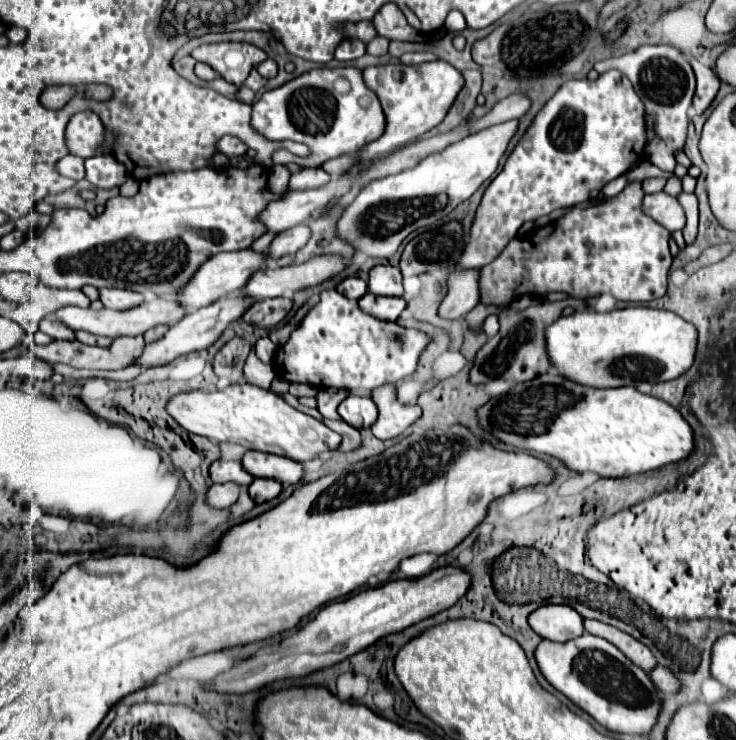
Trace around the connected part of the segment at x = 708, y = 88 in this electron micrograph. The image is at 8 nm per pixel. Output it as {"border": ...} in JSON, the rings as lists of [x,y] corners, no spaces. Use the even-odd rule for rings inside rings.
{"border":[[[690,60],[690,64],[692,64],[692,68],[694,68],[696,82],[698,82],[698,84],[696,84],[696,96],[694,96],[692,106],[694,106],[696,114],[704,114],[706,108],[712,104],[714,96],[718,94],[720,82],[716,80],[716,76],[714,76],[714,72],[712,72],[710,68],[702,66],[702,64],[696,62],[696,60]]]}

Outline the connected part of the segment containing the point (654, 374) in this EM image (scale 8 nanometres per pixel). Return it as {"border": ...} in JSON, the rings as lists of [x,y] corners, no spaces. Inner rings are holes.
{"border":[[[622,308],[606,314],[578,310],[546,328],[546,348],[554,368],[572,382],[592,388],[620,388],[636,382],[664,382],[684,374],[696,354],[698,332],[668,310]]]}

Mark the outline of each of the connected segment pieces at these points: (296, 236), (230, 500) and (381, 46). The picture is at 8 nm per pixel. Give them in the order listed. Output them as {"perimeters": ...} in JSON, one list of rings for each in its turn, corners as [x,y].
{"perimeters":[[[[300,224],[300,226],[294,226],[290,228],[288,232],[280,232],[276,236],[276,240],[272,242],[272,246],[268,248],[268,254],[272,260],[284,256],[284,254],[296,254],[300,248],[304,248],[304,244],[308,242],[308,236],[310,236],[310,228],[306,224]]],[[[230,482],[228,484],[212,484],[206,492],[206,504],[216,510],[228,508],[236,502],[238,492],[240,492],[238,484],[230,484]]],[[[376,36],[374,40],[370,40],[370,42],[366,44],[366,52],[368,52],[368,54],[374,54],[374,56],[386,54],[386,52],[388,52],[388,40]]]]}

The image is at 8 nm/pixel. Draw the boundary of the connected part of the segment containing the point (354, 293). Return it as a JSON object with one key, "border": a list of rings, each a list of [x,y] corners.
{"border":[[[346,278],[346,280],[342,280],[340,284],[338,284],[338,288],[336,288],[342,296],[346,296],[346,298],[350,298],[350,300],[358,300],[358,298],[362,298],[364,294],[366,294],[366,282],[362,280],[362,278]]]}

